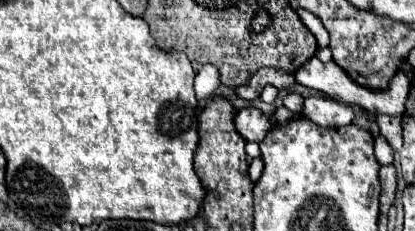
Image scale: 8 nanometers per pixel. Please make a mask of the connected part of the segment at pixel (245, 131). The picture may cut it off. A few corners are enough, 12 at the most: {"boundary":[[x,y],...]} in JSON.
{"boundary":[[243,108],[235,126],[245,140],[261,142],[271,120],[257,108]]}

